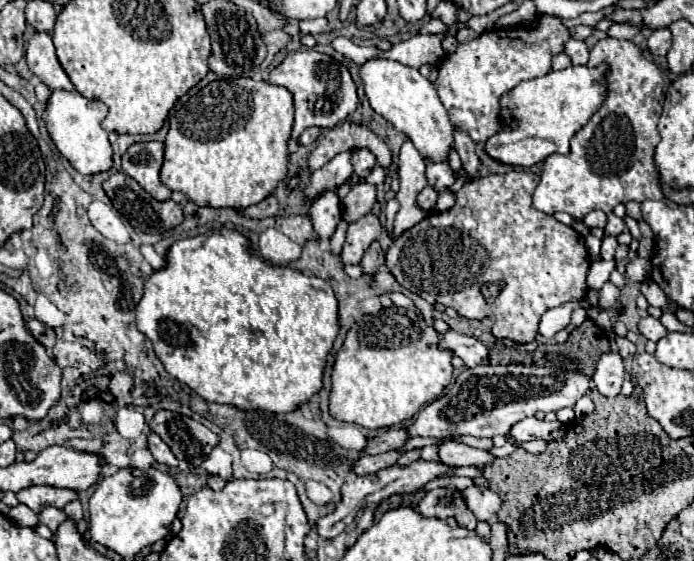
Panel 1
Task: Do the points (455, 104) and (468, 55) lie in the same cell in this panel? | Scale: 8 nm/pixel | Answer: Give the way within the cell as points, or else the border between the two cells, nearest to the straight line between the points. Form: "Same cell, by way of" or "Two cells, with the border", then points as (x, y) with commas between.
Same cell, by way of (462, 80)

